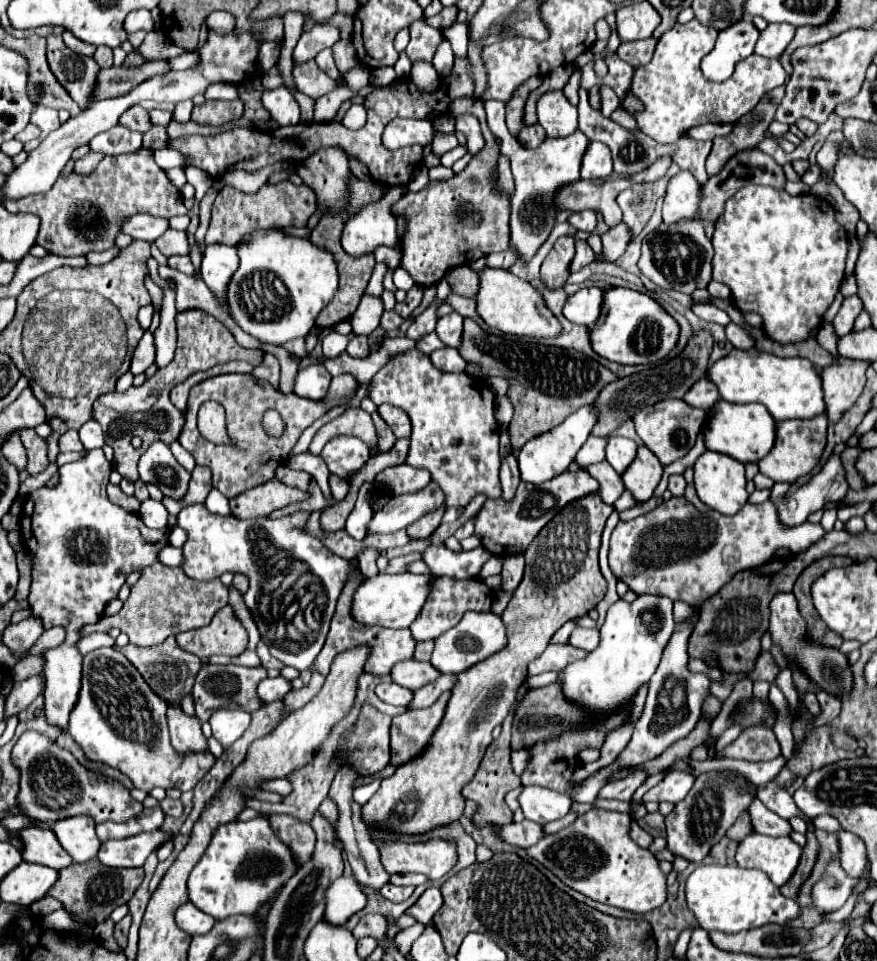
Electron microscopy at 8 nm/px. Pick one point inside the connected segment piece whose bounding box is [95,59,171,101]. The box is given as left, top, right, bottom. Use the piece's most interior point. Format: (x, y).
(115, 81)

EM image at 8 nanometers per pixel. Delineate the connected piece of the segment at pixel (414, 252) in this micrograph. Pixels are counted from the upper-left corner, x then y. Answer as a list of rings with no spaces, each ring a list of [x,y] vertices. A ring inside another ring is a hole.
[[[461,97],[451,105],[453,115],[471,113],[481,123],[481,133],[485,137],[485,149],[477,153],[471,163],[455,177],[447,181],[429,181],[417,193],[405,193],[393,207],[395,219],[403,217],[407,221],[405,233],[401,237],[401,267],[409,271],[421,287],[437,285],[443,275],[465,263],[473,263],[497,251],[509,249],[509,193],[495,191],[497,157],[499,145],[497,137],[487,127],[487,117],[481,99]]]

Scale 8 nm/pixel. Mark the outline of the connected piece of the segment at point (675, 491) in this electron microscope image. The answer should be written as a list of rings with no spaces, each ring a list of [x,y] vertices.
[[[671,475],[669,477],[669,491],[671,491],[671,495],[673,497],[681,497],[683,495],[683,491],[685,491],[685,479],[683,479],[683,475]]]

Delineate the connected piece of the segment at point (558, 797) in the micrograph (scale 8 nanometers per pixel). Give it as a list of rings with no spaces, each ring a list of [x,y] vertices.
[[[535,785],[523,789],[523,793],[519,795],[519,803],[525,813],[525,819],[535,821],[539,825],[563,819],[571,811],[569,793],[553,793],[551,789]]]

